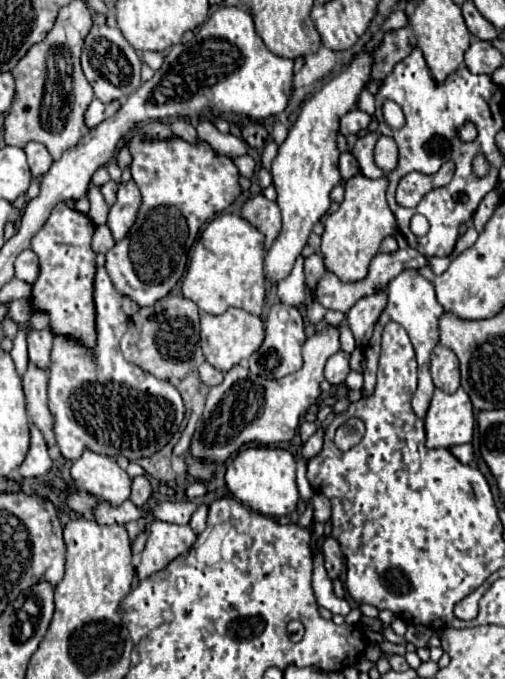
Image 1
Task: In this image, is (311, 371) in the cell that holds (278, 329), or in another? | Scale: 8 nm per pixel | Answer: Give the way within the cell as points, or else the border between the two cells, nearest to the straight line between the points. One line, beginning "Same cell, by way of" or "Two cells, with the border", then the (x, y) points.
Two cells, with the border (245, 363), (249, 371), (256, 376), (268, 380), (282, 379), (301, 370), (301, 367), (304, 365), (302, 348), (308, 338)

